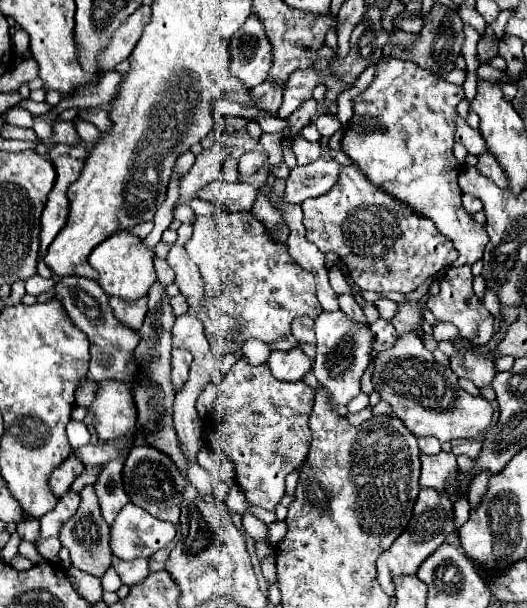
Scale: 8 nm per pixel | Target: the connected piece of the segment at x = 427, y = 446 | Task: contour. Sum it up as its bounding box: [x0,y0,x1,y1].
[418,437,442,455]

